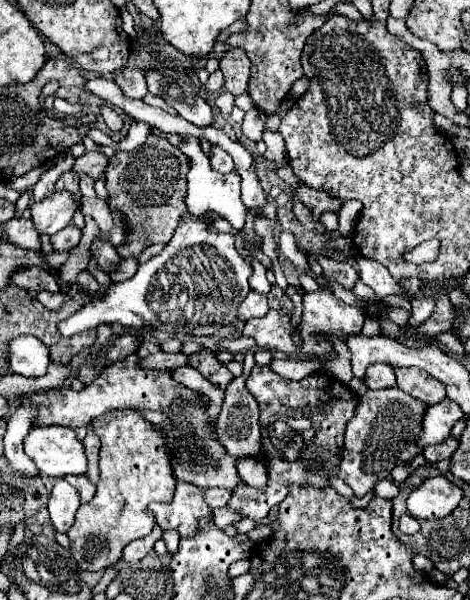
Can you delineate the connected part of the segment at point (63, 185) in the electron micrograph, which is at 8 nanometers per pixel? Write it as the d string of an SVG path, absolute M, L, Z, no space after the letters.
M72 170L64 172L62 178L56 182L56 190L58 190L58 192L62 192L62 190L70 192L70 194L74 196L74 200L80 204L80 194L78 194L78 176L76 176L76 172L72 172Z

